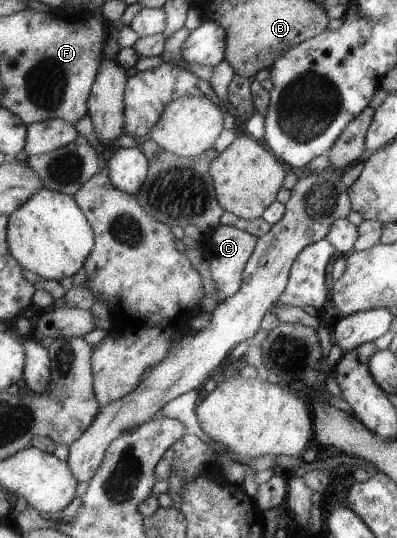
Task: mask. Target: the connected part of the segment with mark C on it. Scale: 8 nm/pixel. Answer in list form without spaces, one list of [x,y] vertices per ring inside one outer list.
[[[223,224],[217,229],[208,231],[201,239],[200,249],[210,264],[211,278],[224,297],[232,297],[242,289],[244,270],[257,246],[258,238],[255,235]]]

